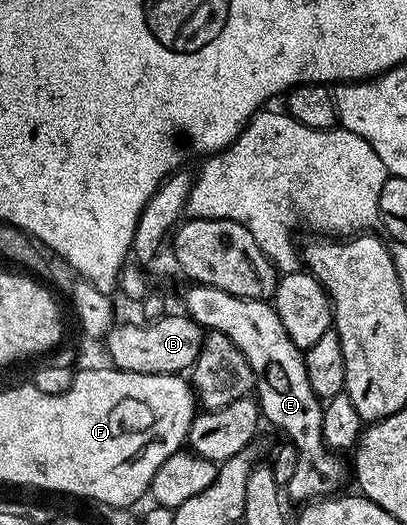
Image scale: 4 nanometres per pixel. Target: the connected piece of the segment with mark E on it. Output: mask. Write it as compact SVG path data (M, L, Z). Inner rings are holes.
M189 285L184 294L184 306L188 317L204 327L205 331L226 336L246 356L254 375L254 394L258 399L260 413L265 423L269 422L276 430L281 430L287 441L294 444L298 452L298 468L294 468L294 476L290 476L286 487L286 494L299 504L307 504L321 496L332 496L344 482L344 462L339 453L328 449L322 436L322 416L324 415L324 402L310 388L310 376L306 376L306 364L303 353L290 340L282 320L278 316L275 305L268 300L250 300L242 296L230 296L230 292L222 292L222 288Z

